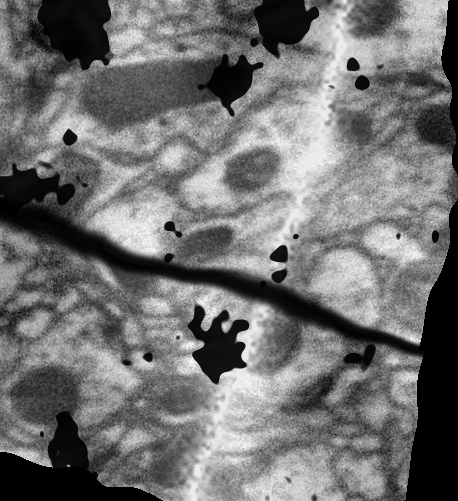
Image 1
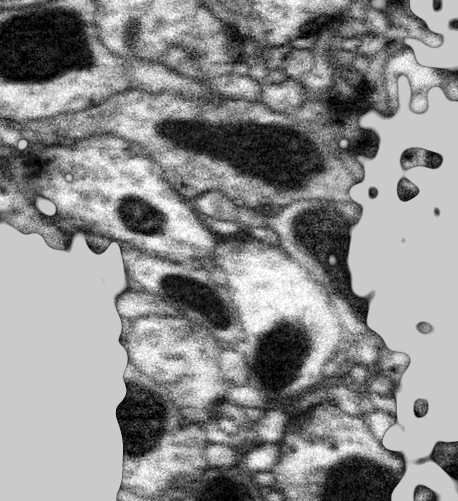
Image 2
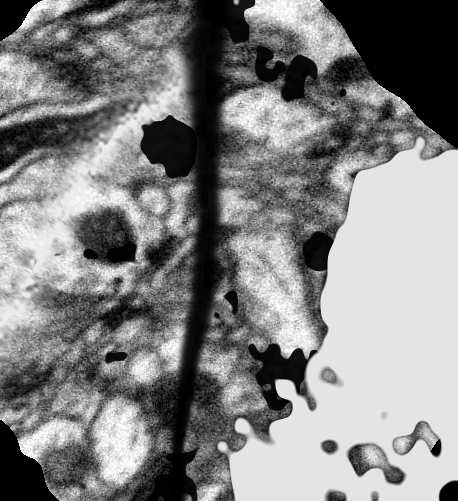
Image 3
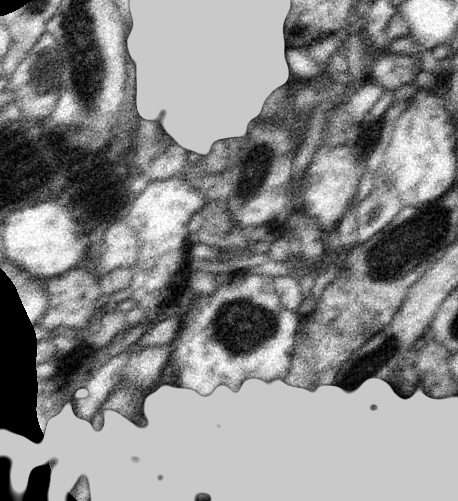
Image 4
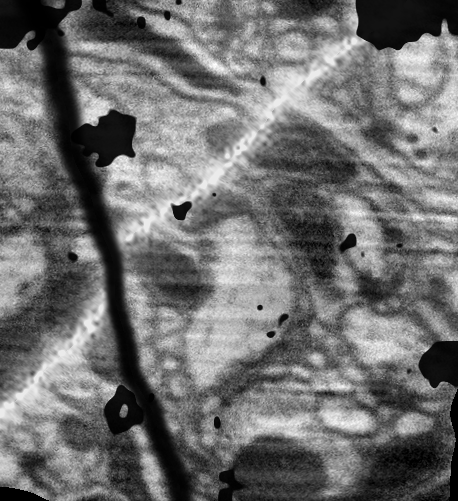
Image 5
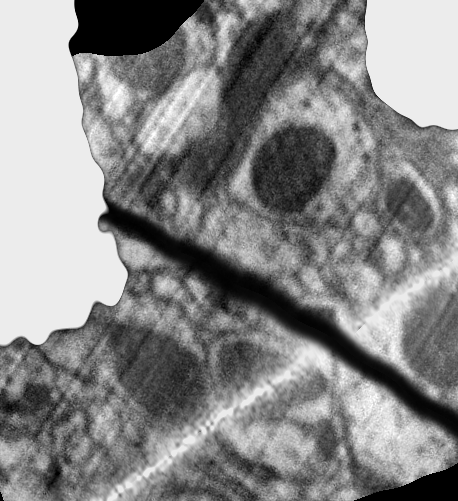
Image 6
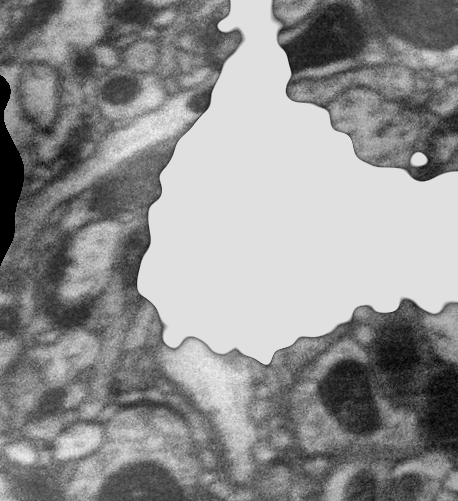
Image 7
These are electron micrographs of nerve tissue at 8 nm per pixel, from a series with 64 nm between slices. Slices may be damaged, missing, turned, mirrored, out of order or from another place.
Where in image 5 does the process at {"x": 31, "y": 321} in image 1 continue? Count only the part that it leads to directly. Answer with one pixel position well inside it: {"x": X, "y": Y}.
{"x": 341, "y": 414}

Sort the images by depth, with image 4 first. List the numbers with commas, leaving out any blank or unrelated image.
4, 3, 7, 5, 6, 2, 1

